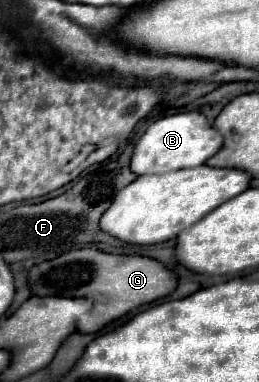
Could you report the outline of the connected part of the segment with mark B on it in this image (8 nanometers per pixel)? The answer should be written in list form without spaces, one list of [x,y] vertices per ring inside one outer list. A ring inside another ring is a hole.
[[[197,110],[179,112],[149,124],[141,140],[135,144],[135,152],[131,156],[131,170],[141,176],[141,174],[171,172],[181,168],[195,168],[199,164],[205,164],[207,158],[215,156],[219,146],[223,146],[223,134],[215,130],[213,120],[209,120],[205,114]]]

